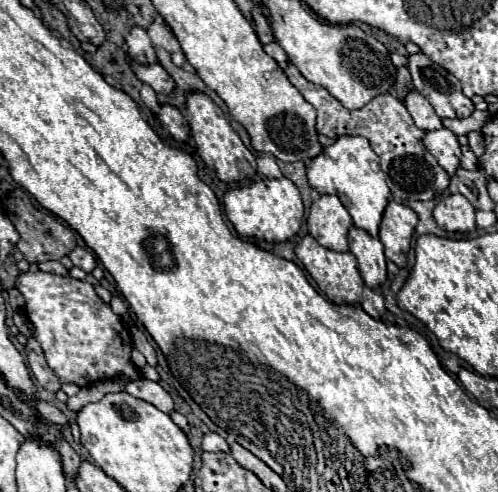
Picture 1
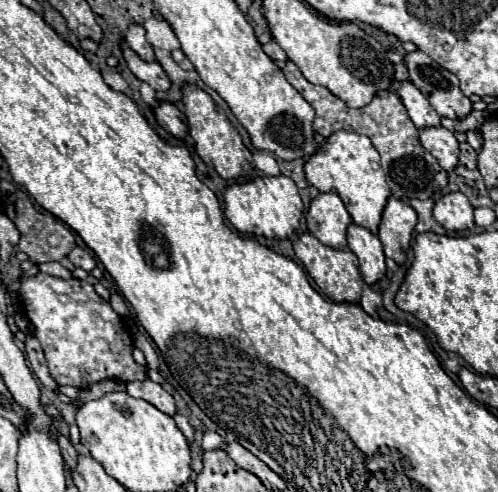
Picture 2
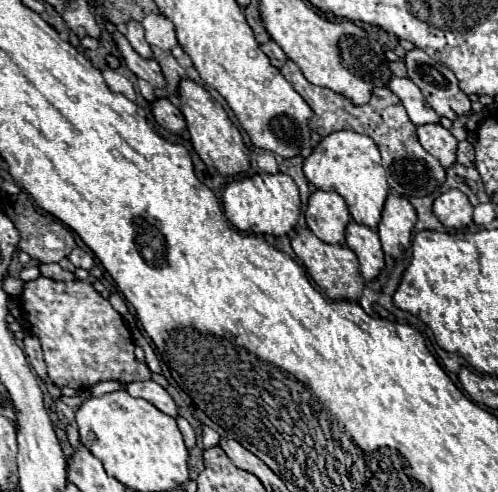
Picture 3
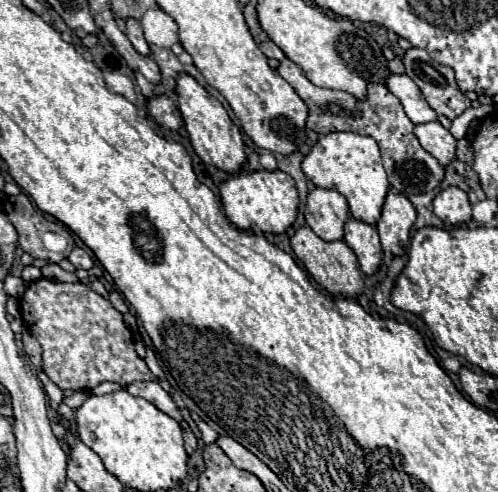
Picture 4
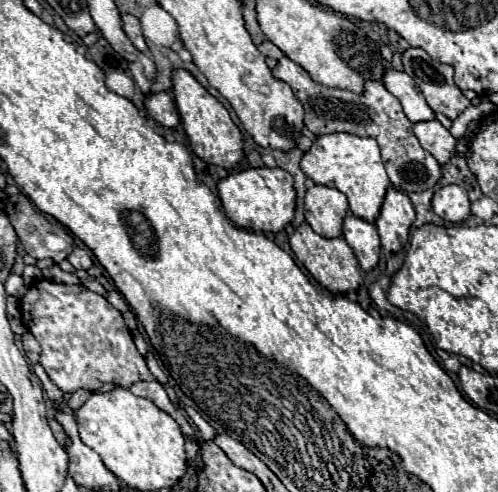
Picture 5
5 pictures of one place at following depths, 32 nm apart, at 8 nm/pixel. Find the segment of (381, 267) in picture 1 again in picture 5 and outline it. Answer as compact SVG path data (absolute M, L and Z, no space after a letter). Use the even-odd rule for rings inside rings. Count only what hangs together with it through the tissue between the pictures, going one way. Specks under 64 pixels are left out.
M352 214L346 216L344 220L344 240L348 242L348 246L354 250L360 268L364 272L370 272L378 260L380 260L380 238L376 232L376 226L356 218Z

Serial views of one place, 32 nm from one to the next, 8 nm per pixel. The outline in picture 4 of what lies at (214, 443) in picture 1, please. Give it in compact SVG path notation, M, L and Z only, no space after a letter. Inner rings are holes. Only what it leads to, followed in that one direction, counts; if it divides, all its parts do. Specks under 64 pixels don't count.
M190 410L191 417L196 420L196 424L198 424L198 428L200 428L200 432L202 432L202 440L204 440L204 444L208 446L208 444L214 444L216 440L218 440L218 434L204 422L204 420L200 420L194 411Z

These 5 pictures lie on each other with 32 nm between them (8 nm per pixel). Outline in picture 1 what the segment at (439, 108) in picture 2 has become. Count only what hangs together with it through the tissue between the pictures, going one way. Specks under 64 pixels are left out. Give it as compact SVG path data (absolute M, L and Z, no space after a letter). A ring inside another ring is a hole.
M426 54L410 56L408 68L414 88L434 106L440 118L466 118L474 112L472 100L462 94L460 80Z

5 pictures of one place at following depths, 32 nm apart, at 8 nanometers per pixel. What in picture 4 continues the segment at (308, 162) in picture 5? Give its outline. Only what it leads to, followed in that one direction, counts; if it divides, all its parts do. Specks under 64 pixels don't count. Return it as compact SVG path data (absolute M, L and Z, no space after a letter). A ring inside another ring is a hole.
M332 132L314 144L310 154L302 162L302 170L314 186L336 190L346 196L352 218L376 226L390 188L376 140L354 132Z

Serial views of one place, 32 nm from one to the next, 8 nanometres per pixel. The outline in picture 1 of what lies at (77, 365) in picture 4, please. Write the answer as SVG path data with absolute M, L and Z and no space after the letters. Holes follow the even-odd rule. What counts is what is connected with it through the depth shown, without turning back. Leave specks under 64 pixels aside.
M36 270L20 272L16 288L26 300L24 314L34 324L34 338L38 340L48 366L64 384L72 382L82 388L106 378L142 378L140 370L130 360L132 338L128 330L120 316L112 312L110 304L102 302L88 282Z

